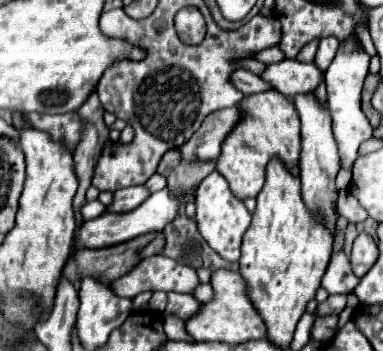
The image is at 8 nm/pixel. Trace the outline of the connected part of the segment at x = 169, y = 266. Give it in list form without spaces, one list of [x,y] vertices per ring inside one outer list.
[[[150,256],[136,264],[128,274],[111,283],[113,292],[124,298],[134,298],[144,290],[184,292],[192,294],[200,280],[196,268],[178,264],[166,256]]]

